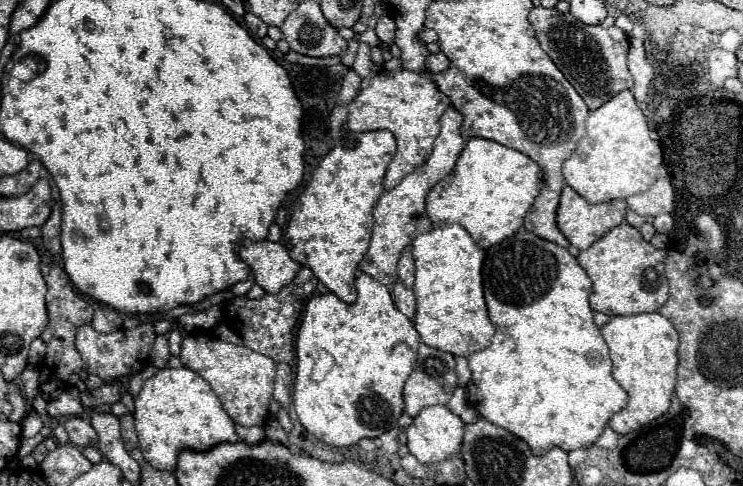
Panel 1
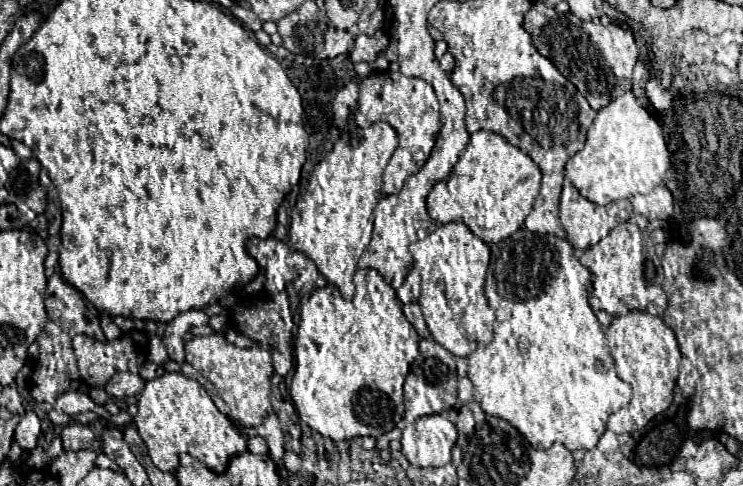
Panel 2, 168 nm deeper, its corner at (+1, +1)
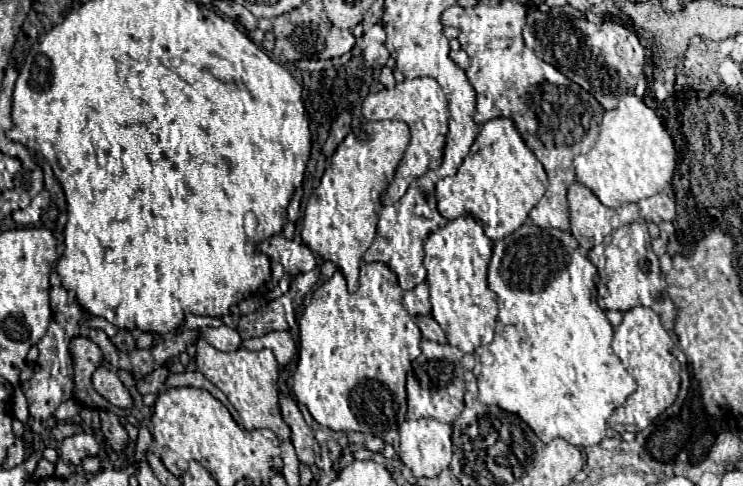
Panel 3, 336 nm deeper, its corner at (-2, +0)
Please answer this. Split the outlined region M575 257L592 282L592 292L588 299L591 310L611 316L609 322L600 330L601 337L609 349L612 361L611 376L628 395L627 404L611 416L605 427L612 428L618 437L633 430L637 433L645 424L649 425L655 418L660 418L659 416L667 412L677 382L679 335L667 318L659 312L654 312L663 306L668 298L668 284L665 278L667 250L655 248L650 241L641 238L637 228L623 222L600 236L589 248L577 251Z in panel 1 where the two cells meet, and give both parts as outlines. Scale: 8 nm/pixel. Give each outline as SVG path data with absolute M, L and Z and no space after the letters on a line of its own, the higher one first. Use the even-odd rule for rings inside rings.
M627 222L600 236L589 248L577 251L575 257L591 279L592 292L588 301L593 311L607 316L634 315L654 312L667 301L667 250L655 248L650 241L641 238L637 228Z
M659 312L611 316L600 331L612 361L611 376L628 395L627 404L611 416L605 427L612 428L618 437L633 430L637 433L645 424L663 416L671 404L679 365L679 335Z

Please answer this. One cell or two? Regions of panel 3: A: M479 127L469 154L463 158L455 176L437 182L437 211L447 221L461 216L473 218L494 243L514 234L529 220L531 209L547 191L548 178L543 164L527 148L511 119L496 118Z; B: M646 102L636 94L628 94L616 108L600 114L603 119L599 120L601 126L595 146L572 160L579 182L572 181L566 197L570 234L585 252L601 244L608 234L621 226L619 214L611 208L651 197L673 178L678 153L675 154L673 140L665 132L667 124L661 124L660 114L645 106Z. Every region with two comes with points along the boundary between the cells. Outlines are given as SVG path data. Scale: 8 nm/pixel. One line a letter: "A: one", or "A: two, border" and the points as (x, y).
A: one
B: two, border (578, 182), (582, 183), (602, 203), (610, 208)

